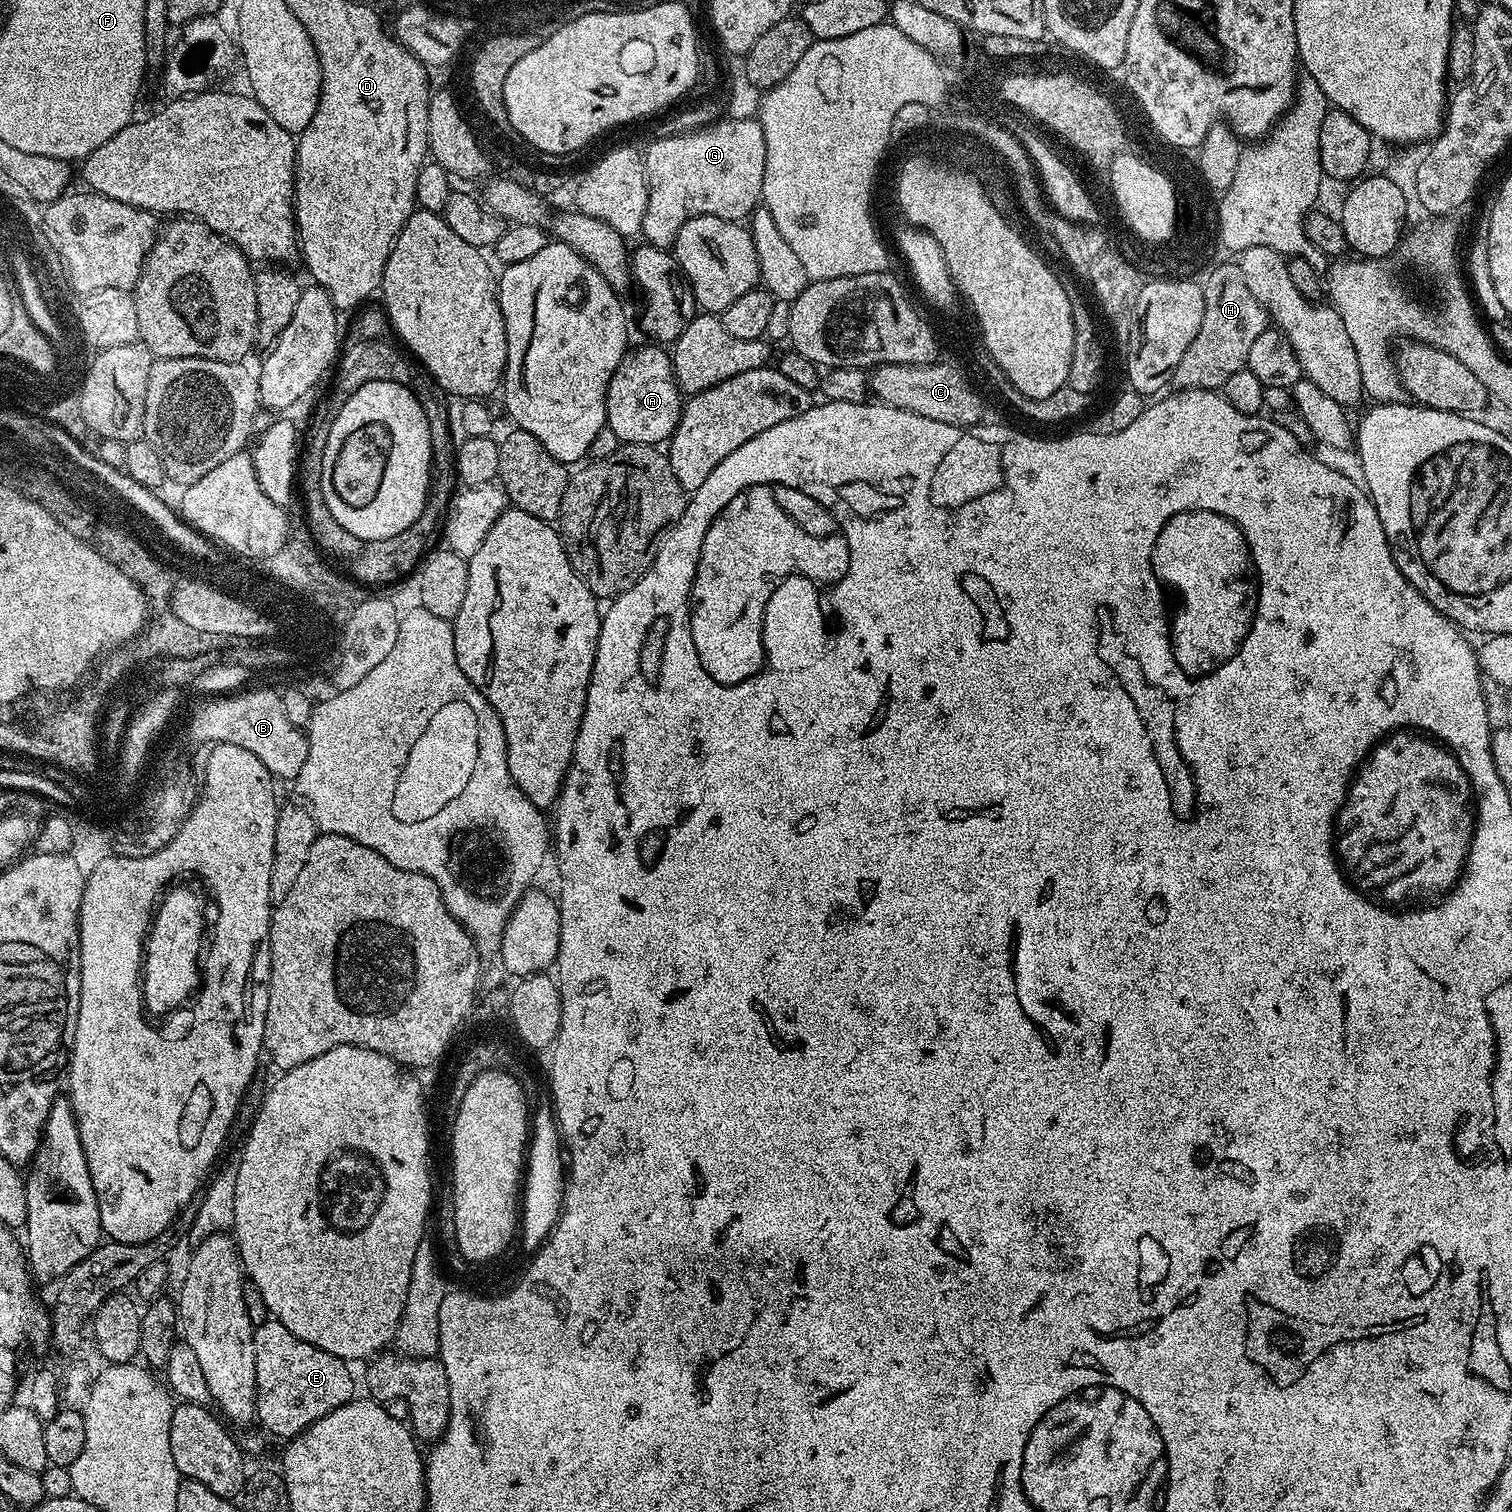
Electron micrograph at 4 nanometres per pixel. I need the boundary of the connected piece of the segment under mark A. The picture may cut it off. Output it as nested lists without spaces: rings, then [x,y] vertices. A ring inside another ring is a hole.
[[[655,343],[645,345],[645,348],[629,347],[610,378],[606,427],[618,434],[621,444],[660,446],[672,439],[672,431],[680,421],[682,393],[676,385],[676,375],[672,373],[671,355]]]

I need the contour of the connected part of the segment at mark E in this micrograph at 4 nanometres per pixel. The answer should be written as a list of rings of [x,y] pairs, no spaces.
[[[275,1318],[268,1319],[265,1324],[255,1325],[253,1346],[257,1368],[255,1419],[260,1422],[259,1427],[269,1437],[299,1436],[311,1424],[318,1422],[318,1418],[326,1418],[326,1414],[338,1410],[338,1406],[348,1404],[357,1395],[352,1372],[348,1369],[351,1367],[346,1361],[334,1354],[326,1354],[326,1350],[318,1350],[318,1346],[310,1346],[310,1342],[302,1342],[302,1338],[294,1338],[294,1334],[290,1334],[290,1330],[286,1330],[286,1326],[282,1326],[282,1322],[278,1322]]]

